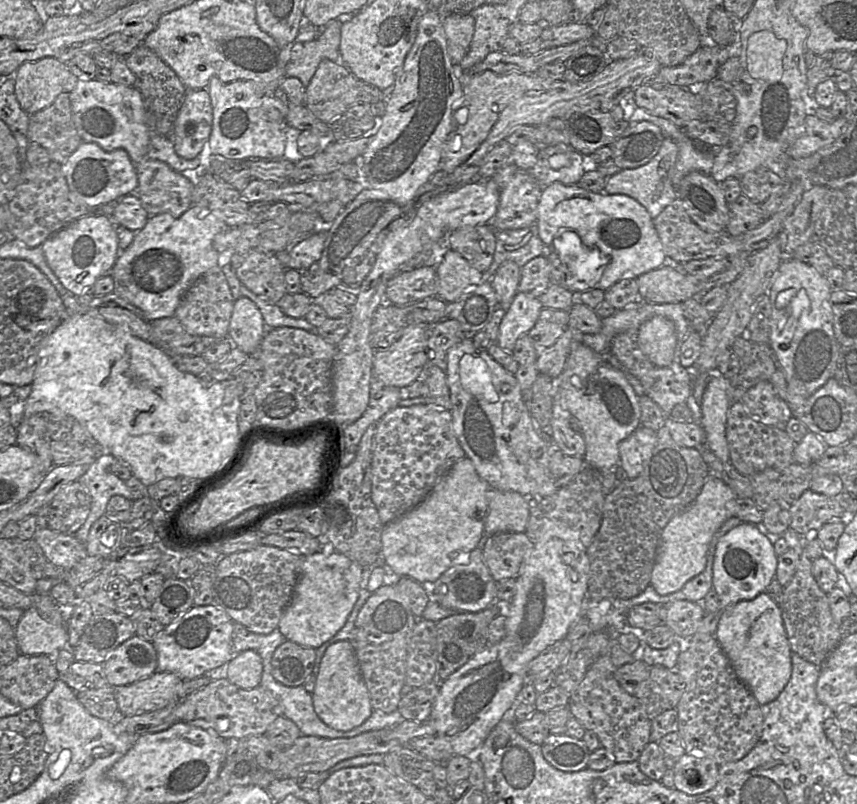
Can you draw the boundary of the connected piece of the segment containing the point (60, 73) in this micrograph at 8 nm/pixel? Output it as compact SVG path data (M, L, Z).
M43 57L34 62L25 62L15 71L15 96L21 108L28 115L33 115L50 106L63 91L70 94L77 80L66 63L53 57Z

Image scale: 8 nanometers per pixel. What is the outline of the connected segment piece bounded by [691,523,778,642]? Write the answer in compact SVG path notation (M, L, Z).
M741 523L723 535L716 546L713 563L713 589L719 596L720 608L715 613L706 614L700 623L697 632L691 637L691 642L707 641L715 635L719 620L723 612L733 604L743 600L752 600L764 592L776 575L778 557L774 545L769 538L761 533L751 523Z

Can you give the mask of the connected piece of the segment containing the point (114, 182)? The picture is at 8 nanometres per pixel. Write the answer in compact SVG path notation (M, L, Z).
M82 142L68 160L61 165L69 189L79 196L91 209L115 204L121 197L135 193L138 177L135 164L124 149L104 151L98 144Z

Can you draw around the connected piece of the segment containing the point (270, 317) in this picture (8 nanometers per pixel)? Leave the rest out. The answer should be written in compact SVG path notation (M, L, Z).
M242 283L238 292L240 296L245 296L251 299L257 305L263 316L263 320L266 325L266 332L267 329L286 326L300 328L308 332L318 334L318 328L310 324L305 318L292 318L285 315L277 304L269 303L262 297L251 292Z

